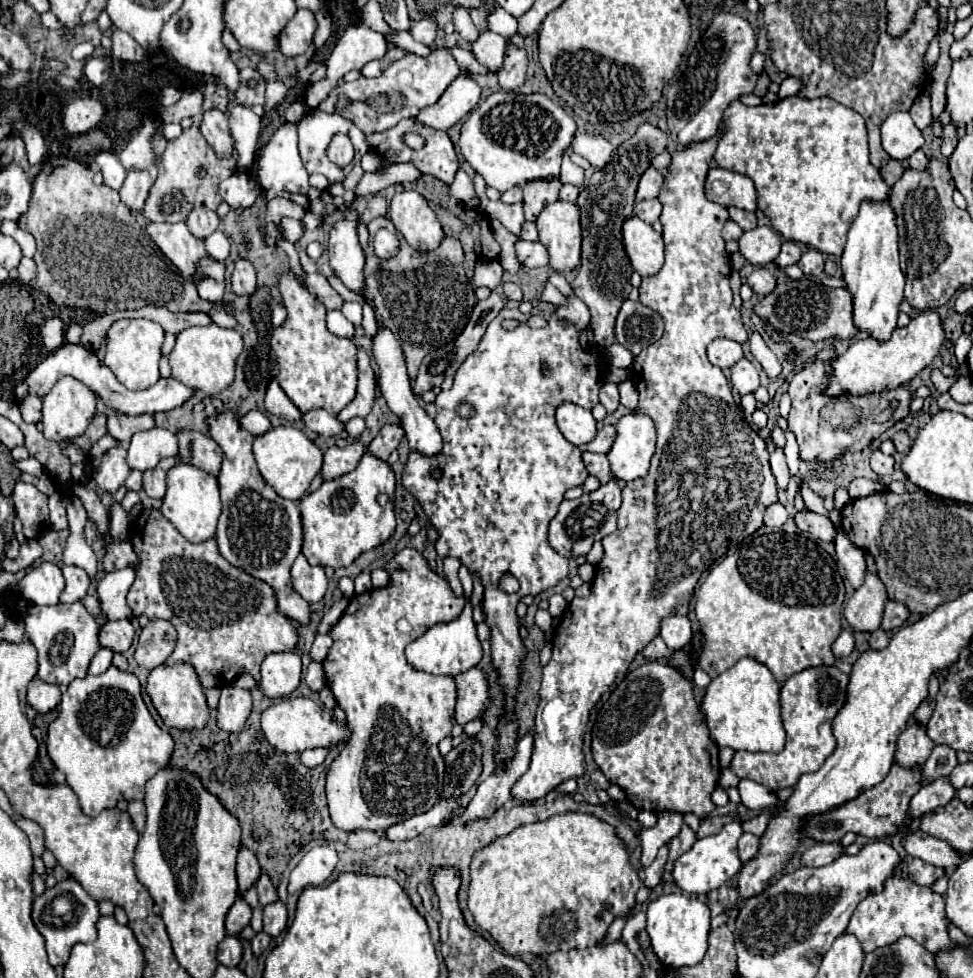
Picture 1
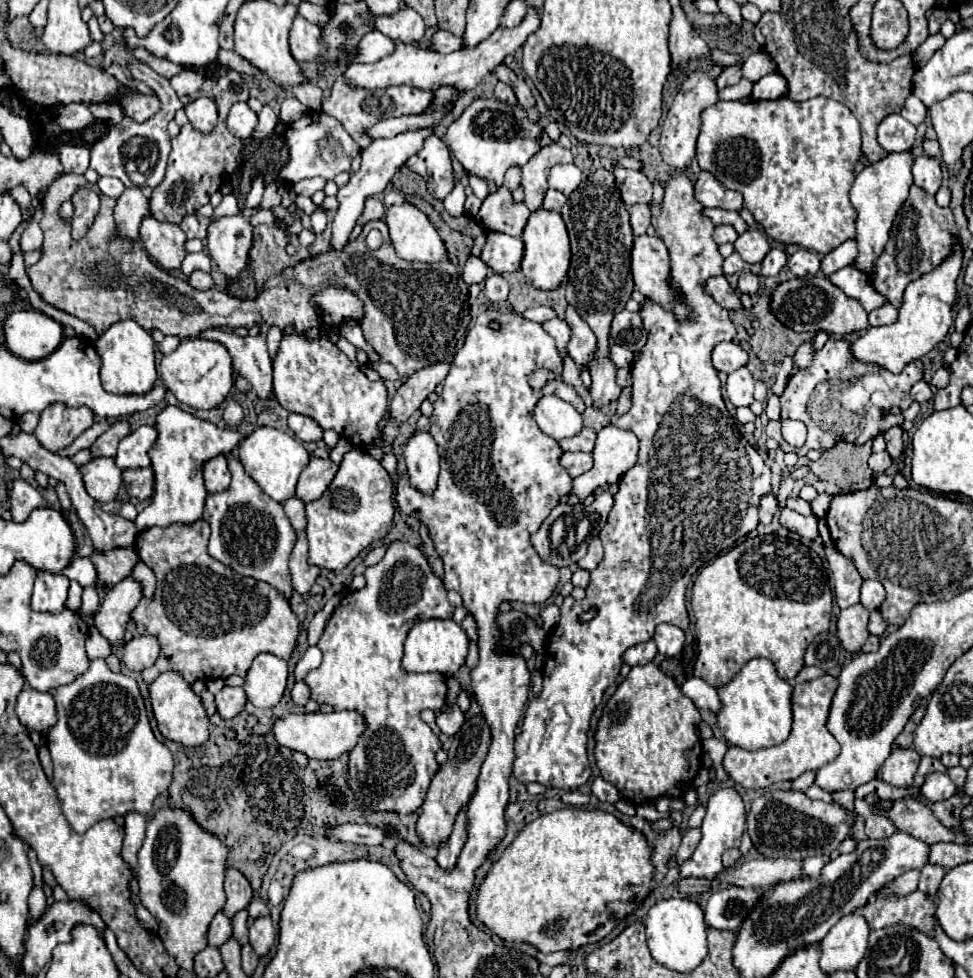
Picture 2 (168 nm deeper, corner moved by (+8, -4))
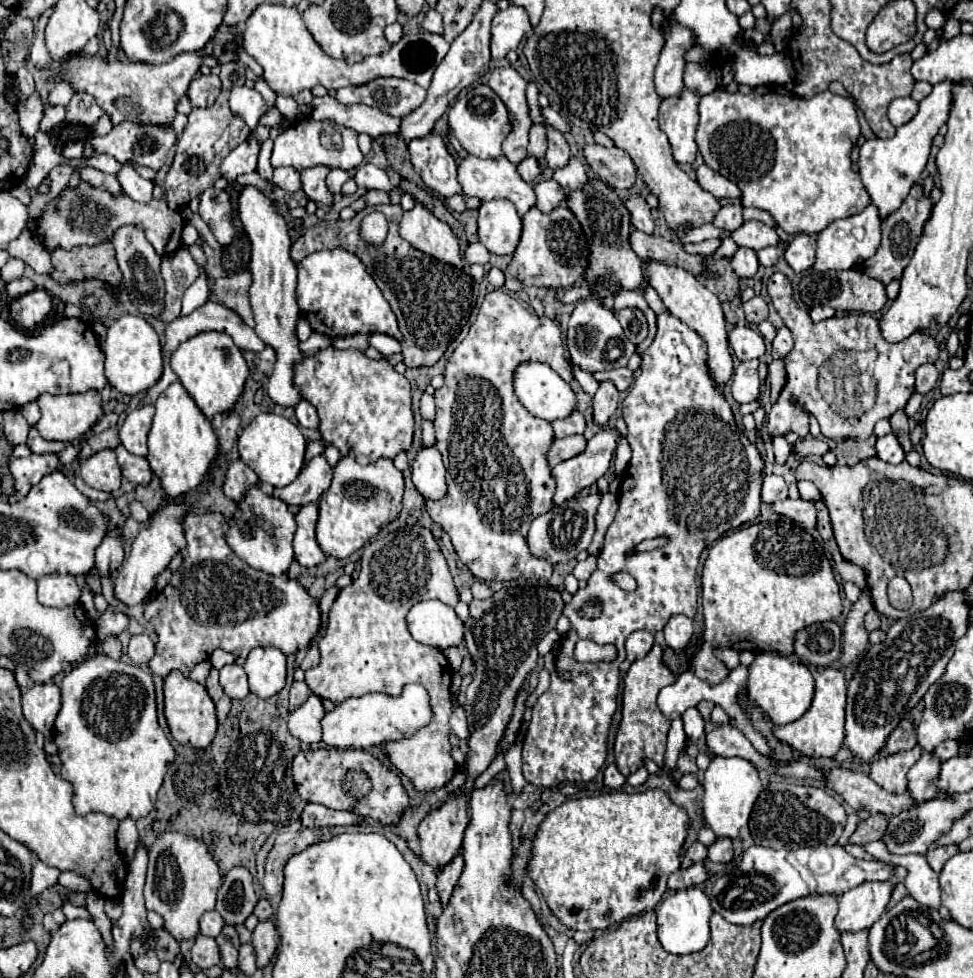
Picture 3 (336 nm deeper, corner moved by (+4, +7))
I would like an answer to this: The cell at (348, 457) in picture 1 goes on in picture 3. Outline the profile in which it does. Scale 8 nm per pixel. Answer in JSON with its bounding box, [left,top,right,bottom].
[273,457,333,505]

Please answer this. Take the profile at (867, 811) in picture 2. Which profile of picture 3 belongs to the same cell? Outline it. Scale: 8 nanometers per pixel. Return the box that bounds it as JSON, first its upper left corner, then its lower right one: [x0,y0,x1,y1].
[849,815,887,847]

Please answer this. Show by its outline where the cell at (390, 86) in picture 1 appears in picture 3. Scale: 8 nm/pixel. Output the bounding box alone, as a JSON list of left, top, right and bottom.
[335,77,427,117]

